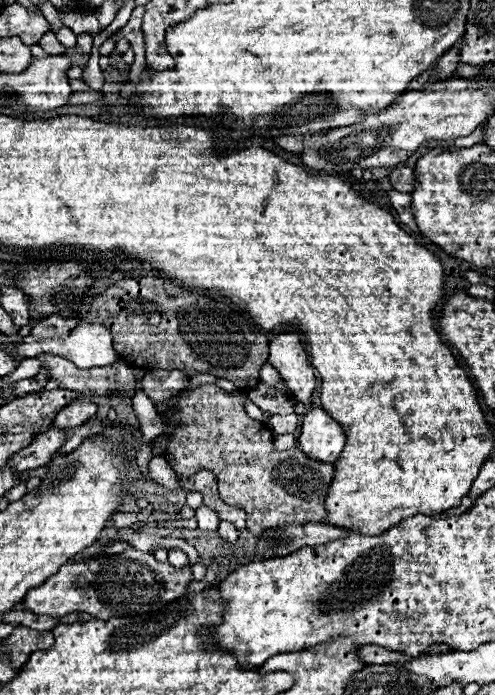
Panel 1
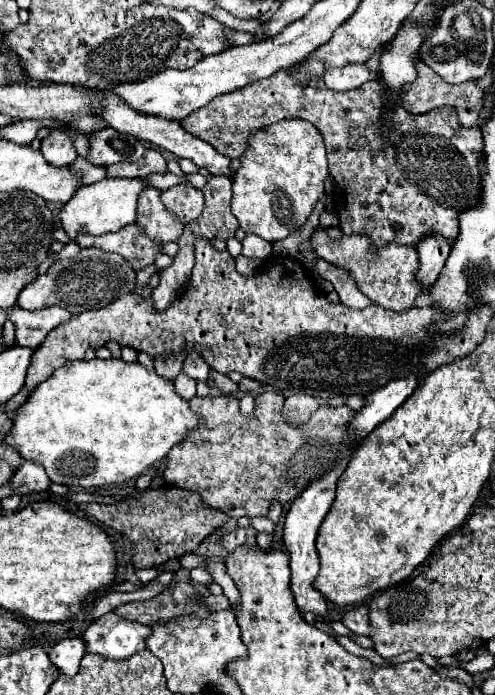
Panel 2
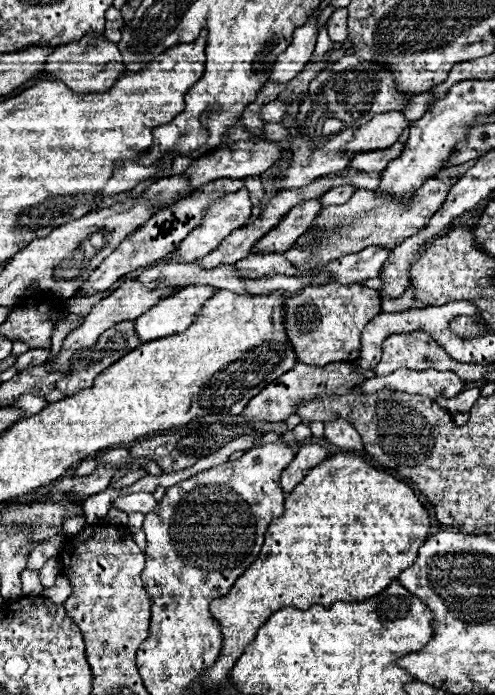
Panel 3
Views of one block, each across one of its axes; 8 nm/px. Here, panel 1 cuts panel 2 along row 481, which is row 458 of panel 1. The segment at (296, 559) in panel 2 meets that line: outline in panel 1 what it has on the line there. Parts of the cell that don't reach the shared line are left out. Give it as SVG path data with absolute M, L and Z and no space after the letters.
M314 408L302 420L298 442L310 458L334 464L344 450L346 434L326 410Z

